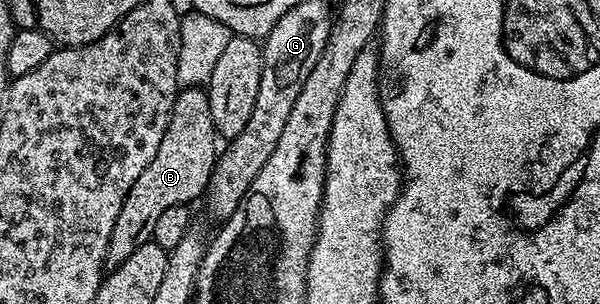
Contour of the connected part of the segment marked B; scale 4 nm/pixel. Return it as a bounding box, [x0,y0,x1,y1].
[106,86,218,267]

